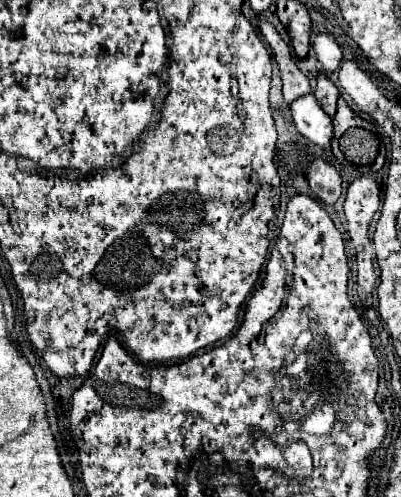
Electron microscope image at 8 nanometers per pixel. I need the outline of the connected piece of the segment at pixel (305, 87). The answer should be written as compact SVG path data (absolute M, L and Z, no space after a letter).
M261 21L259 25L261 29L261 37L269 43L269 47L273 49L275 61L279 65L281 71L281 81L283 81L283 99L287 105L291 105L295 99L311 93L311 85L309 79L299 71L299 67L295 65L291 53L289 53L289 45L279 37L279 33L275 31L275 27L269 21Z

